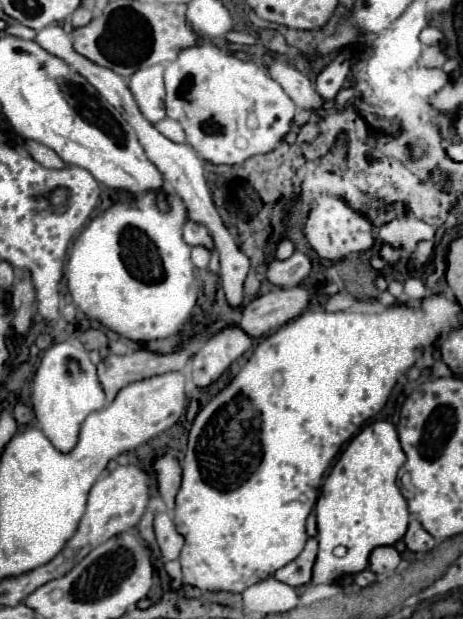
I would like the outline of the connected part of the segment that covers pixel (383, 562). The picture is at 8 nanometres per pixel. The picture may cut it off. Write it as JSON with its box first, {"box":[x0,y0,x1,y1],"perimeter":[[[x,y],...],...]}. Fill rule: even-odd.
{"box":[369,547,399,573],"perimeter":[[[375,547],[369,555],[369,569],[373,573],[387,573],[393,571],[399,565],[399,553],[395,551],[395,547]]]}

